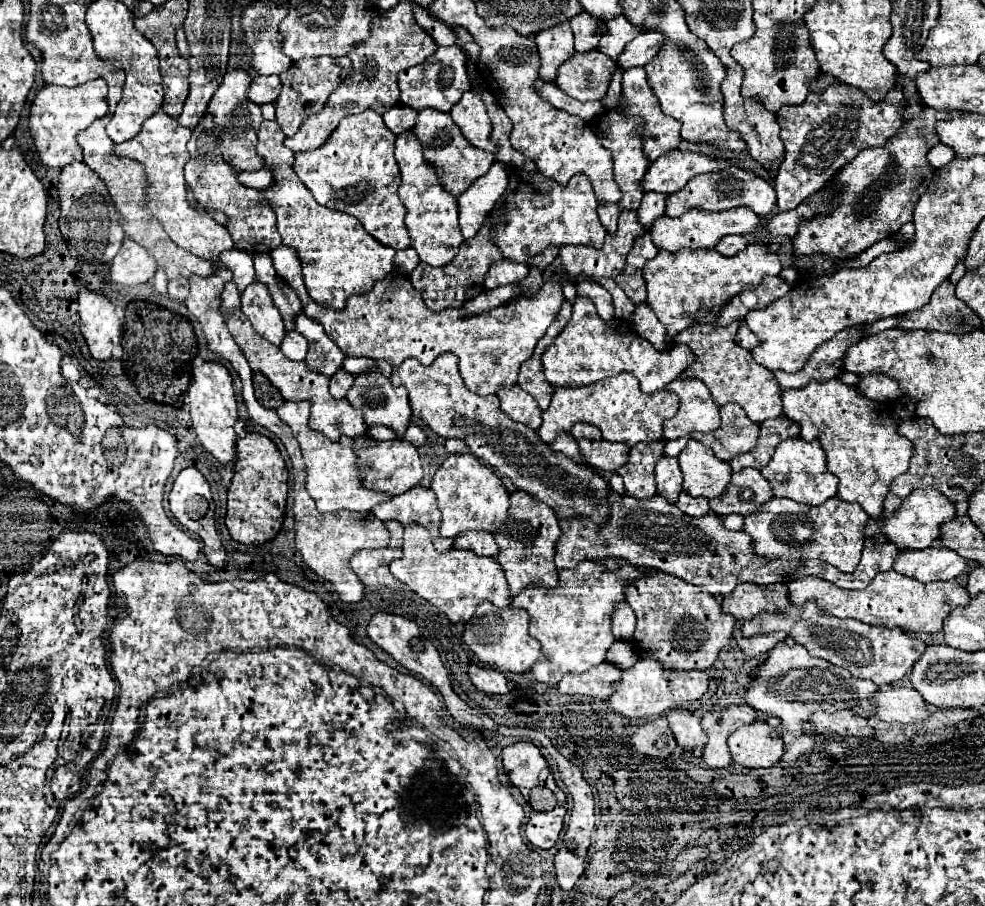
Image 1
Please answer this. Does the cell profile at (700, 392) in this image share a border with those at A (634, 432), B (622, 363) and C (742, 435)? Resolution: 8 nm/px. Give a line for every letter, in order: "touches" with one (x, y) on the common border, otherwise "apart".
A: touches (675, 412)
B: touches (670, 382)
C: touches (711, 430)

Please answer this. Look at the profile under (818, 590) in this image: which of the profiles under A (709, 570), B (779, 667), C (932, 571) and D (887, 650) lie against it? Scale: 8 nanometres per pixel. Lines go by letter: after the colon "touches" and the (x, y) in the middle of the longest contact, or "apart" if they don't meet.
A: touches (838, 585)
B: apart
C: touches (919, 580)
D: touches (848, 617)

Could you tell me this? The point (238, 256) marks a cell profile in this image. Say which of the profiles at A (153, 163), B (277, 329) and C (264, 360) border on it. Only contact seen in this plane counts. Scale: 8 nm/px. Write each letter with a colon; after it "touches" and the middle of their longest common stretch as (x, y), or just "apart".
A: touches (222, 252)
B: touches (247, 284)
C: touches (236, 285)

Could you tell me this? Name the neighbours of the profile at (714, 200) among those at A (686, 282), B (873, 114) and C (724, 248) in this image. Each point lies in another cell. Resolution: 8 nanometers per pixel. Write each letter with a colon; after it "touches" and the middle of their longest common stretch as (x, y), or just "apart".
A: apart
B: touches (775, 195)
C: apart

